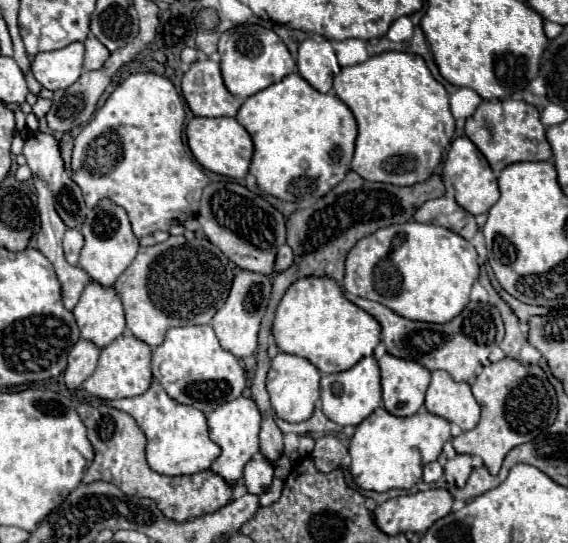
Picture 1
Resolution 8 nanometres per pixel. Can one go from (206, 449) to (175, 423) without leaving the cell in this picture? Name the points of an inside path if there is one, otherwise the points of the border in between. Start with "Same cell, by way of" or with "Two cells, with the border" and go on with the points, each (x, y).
Same cell, by way of (190, 435)

